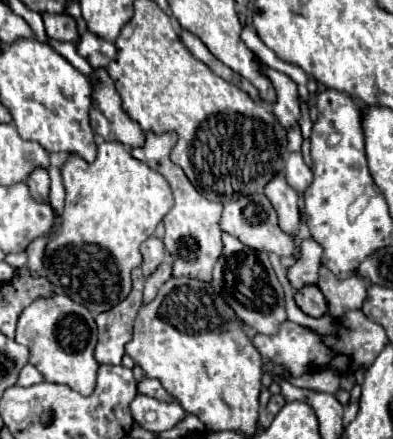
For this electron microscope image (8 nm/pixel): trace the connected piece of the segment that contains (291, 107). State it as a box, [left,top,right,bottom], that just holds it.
[261,66,301,128]

